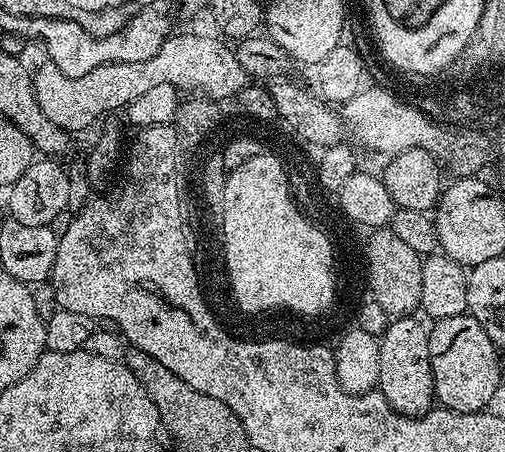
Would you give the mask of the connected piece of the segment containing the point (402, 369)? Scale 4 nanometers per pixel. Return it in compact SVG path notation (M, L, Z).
M411 314L391 319L378 341L380 374L377 391L382 392L388 403L403 416L428 412L436 404L430 361L430 333L427 325L422 325L418 318Z

